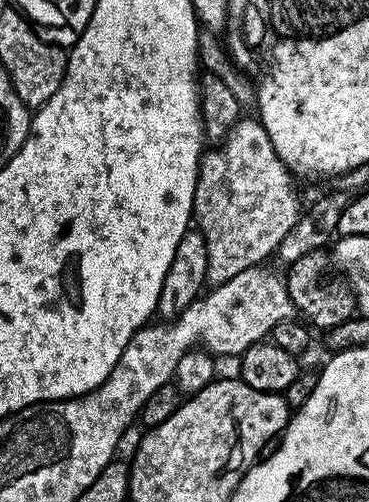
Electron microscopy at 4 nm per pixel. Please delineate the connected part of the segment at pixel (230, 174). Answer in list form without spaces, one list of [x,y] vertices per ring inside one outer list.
[[[242,117],[229,131],[223,143],[206,150],[197,170],[197,184],[193,198],[193,219],[203,241],[207,241],[207,275],[210,284],[226,283],[231,277],[266,262],[265,258],[276,252],[288,231],[296,225],[303,212],[303,204],[297,200],[294,176],[275,153],[271,139],[267,137],[260,118]]]

